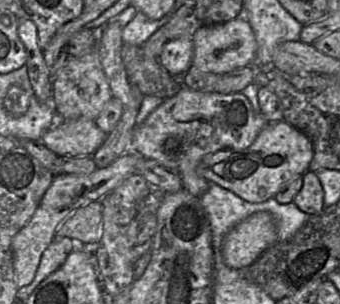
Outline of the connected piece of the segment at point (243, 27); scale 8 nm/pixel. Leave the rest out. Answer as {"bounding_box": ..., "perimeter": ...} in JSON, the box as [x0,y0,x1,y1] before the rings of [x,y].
{"bounding_box":[192,16,256,75],"perimeter":[[[244,16],[220,24],[203,25],[193,36],[193,43],[192,65],[202,72],[223,75],[239,68],[253,66],[256,59],[255,33]]]}

